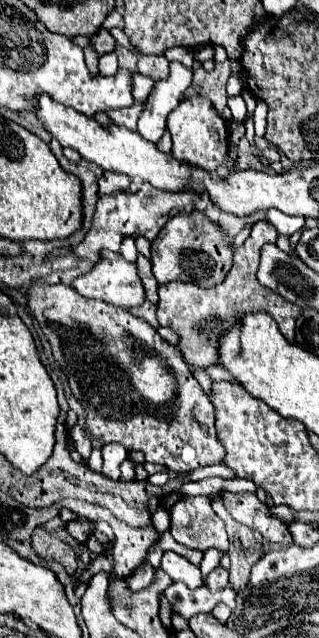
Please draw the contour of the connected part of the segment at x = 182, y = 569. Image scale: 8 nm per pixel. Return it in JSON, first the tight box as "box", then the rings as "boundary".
{"box":[160,552,202,588],"boundary":[[[164,552],[160,568],[162,568],[172,580],[184,582],[188,588],[198,588],[198,586],[202,586],[200,568],[194,566],[192,562],[188,562],[184,556],[176,554],[176,552]]]}

